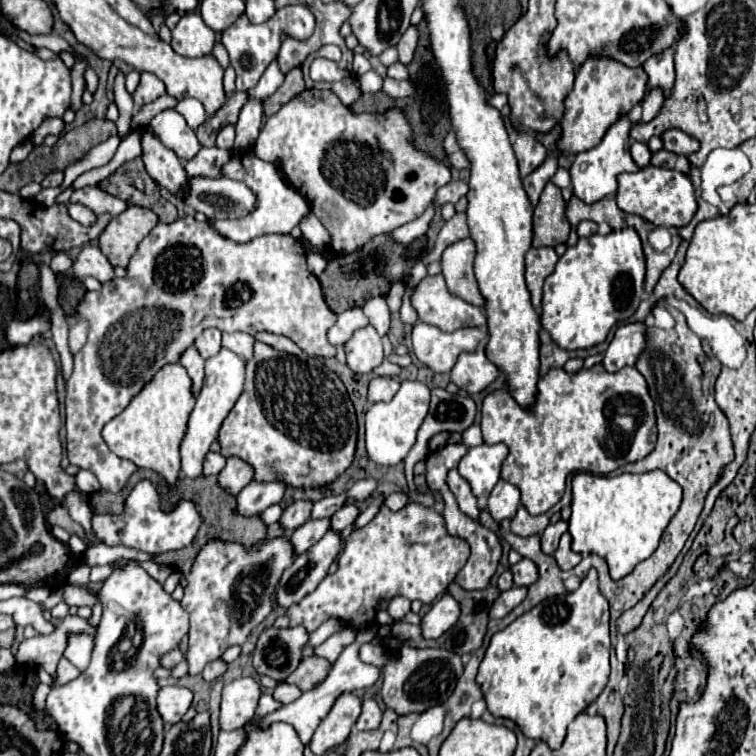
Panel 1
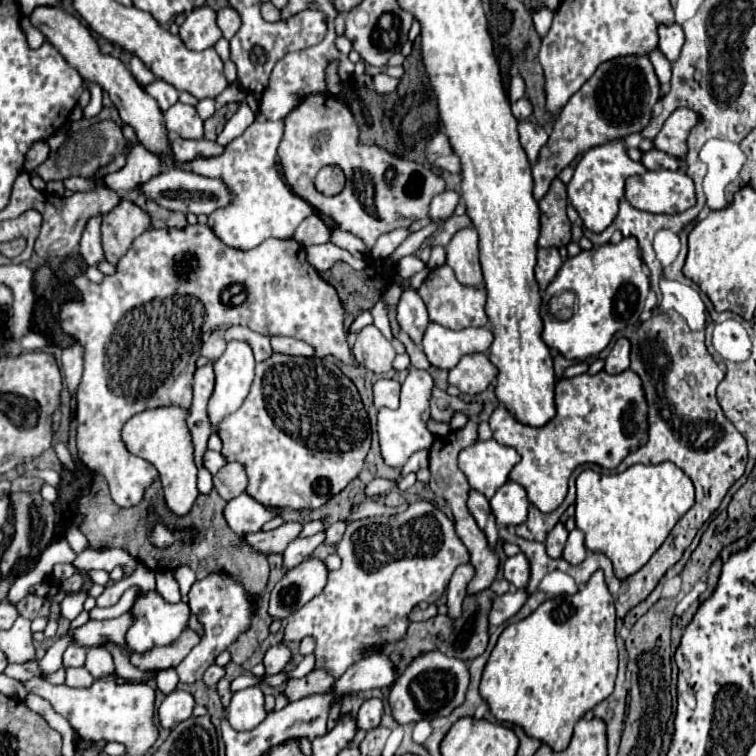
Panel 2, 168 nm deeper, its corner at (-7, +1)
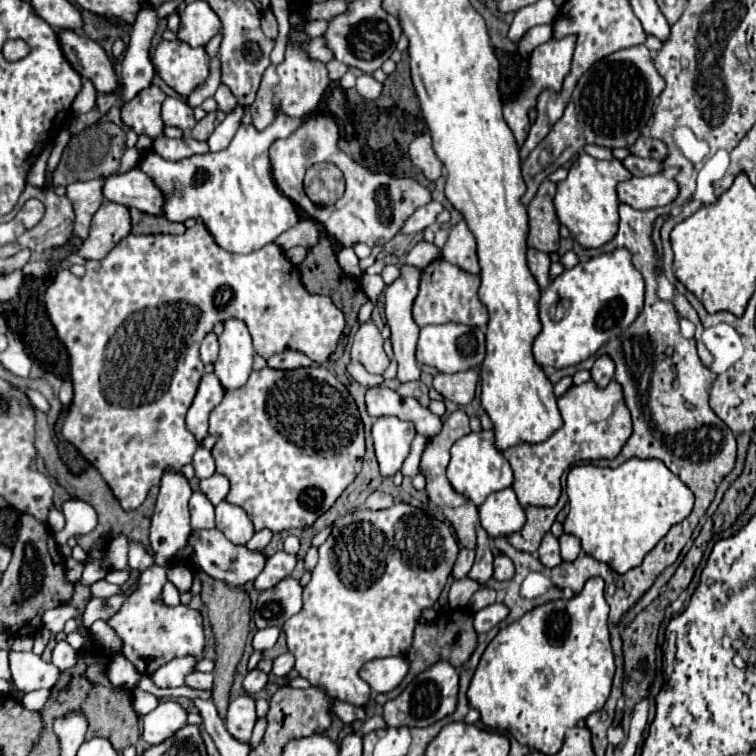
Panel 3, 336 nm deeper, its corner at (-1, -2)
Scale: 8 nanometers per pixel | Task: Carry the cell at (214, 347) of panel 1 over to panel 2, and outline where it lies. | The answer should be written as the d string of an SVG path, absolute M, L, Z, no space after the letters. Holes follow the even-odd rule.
M215 330L215 332L209 336L209 340L203 344L203 348L201 348L201 356L209 358L211 362L215 362L223 352L225 352L223 330Z

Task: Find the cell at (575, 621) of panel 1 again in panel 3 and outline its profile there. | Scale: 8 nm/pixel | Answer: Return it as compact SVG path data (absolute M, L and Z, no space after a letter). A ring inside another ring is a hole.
M591 577L573 599L557 599L539 605L519 621L499 629L487 645L467 691L471 707L481 713L481 721L487 727L507 729L521 745L545 755L555 755L563 745L565 731L605 705L613 683L615 663L607 629L609 605L603 597L603 585L601 577Z

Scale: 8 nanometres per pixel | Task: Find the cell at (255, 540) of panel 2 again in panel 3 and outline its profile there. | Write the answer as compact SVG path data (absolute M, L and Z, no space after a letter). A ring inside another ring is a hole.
M205 529L205 531L193 531L191 535L193 539L193 561L213 579L221 579L233 587L245 585L249 581L253 581L265 567L267 555L263 551L251 551L245 545L233 545L221 531L217 529ZM201 535L203 535L203 543L201 543Z

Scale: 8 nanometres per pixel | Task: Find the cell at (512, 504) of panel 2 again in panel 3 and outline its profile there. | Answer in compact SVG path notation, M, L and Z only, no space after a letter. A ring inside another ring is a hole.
M501 489L495 491L487 497L487 501L483 505L479 505L479 517L481 517L481 525L483 529L491 535L491 537L509 537L511 533L519 531L525 525L525 511L519 505L513 489Z

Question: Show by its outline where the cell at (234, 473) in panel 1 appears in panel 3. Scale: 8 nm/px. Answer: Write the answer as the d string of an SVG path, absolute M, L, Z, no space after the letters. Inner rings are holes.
M215 473L215 475L207 477L207 479L201 479L199 489L209 497L209 501L213 505L217 505L217 503L221 503L227 497L231 485L229 485L229 479L225 479L225 475Z

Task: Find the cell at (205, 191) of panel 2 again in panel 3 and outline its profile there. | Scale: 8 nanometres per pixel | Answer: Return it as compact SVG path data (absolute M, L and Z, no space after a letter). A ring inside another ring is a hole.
M139 167L123 175L111 175L105 181L105 199L125 207L137 207L149 215L161 215L165 205L165 193Z

